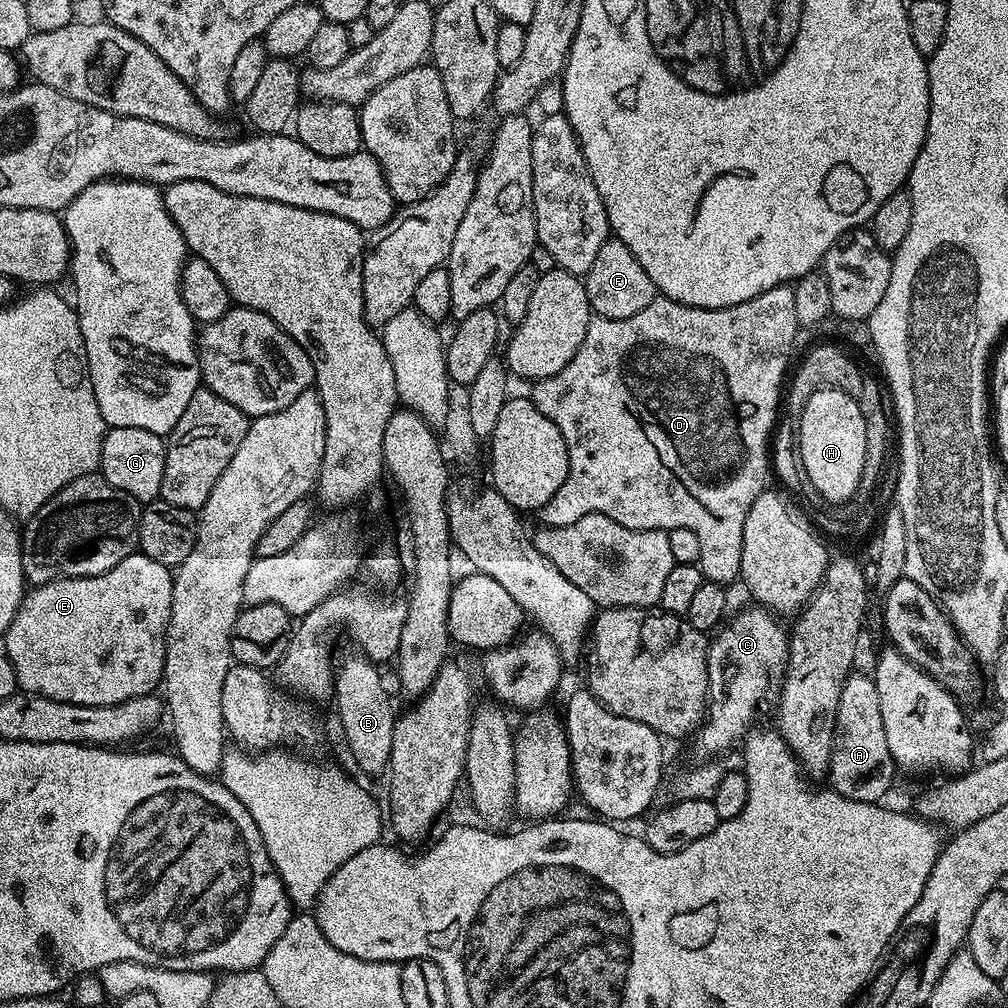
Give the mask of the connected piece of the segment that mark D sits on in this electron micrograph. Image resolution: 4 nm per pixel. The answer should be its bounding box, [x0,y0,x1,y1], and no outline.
[530,284,798,585]

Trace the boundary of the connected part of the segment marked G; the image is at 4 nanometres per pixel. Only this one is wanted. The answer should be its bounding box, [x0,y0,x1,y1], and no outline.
[98,426,165,502]

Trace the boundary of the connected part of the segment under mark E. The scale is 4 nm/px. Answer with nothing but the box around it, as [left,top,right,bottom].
[2,550,174,706]

